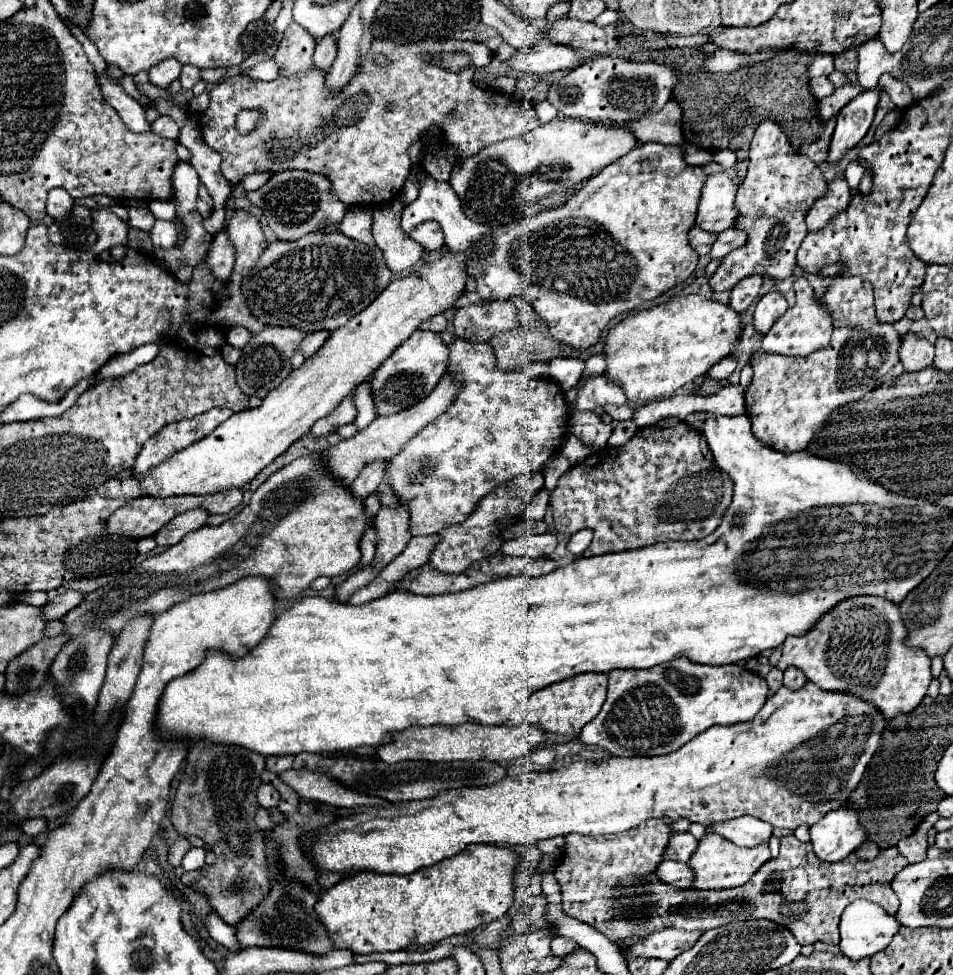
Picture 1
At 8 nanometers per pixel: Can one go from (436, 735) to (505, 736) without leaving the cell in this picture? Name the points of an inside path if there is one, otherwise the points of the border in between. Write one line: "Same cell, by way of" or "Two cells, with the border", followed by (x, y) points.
Same cell, by way of (466, 736)

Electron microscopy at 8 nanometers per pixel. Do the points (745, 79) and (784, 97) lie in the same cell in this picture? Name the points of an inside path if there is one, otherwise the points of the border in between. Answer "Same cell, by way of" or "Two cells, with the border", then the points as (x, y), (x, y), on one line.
Same cell, by way of (755, 89), (765, 104)

